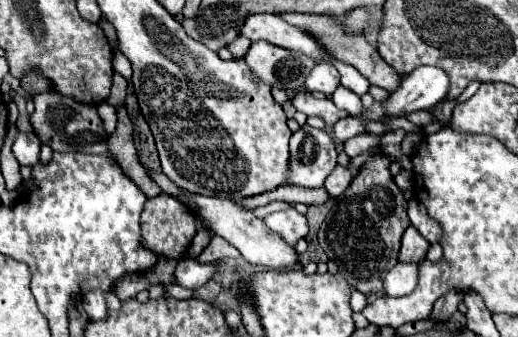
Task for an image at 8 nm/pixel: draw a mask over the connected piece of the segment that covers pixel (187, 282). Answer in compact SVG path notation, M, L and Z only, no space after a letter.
M183 258L179 260L177 268L175 268L175 274L173 274L173 282L179 284L179 286L185 286L185 288L201 288L207 280L211 280L215 272L215 266L213 264L199 264L197 260L191 260L191 258Z

